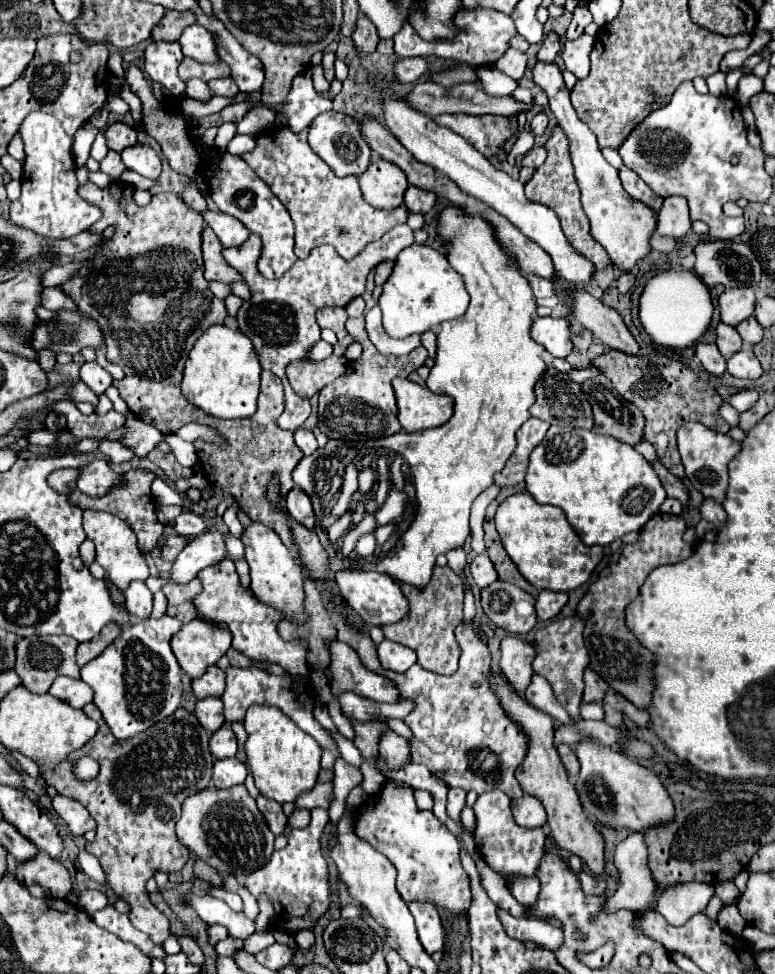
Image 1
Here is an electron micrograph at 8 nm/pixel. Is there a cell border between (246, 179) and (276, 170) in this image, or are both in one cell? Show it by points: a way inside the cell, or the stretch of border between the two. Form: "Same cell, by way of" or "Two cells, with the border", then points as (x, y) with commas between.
Two cells, with the border (241, 156), (247, 162), (247, 165), (267, 183), (271, 191), (275, 193), (276, 198), (283, 203), (291, 214), (295, 230), (294, 248)

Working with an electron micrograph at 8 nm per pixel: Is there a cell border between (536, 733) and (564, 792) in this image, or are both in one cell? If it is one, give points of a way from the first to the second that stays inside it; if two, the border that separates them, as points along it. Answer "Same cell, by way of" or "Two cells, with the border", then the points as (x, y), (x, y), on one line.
Same cell, by way of (550, 771)

